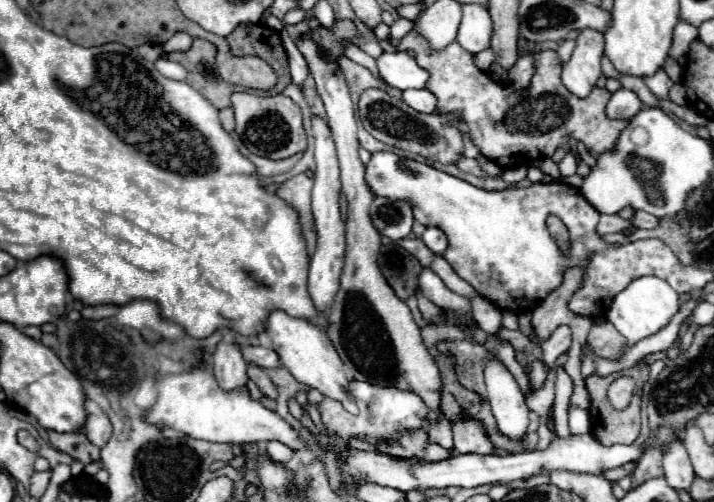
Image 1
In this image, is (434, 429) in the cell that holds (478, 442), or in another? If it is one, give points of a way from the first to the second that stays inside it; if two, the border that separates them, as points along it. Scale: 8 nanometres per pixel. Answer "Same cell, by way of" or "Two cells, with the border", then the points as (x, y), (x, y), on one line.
Two cells, with the border (452, 425), (454, 449), (458, 453)

